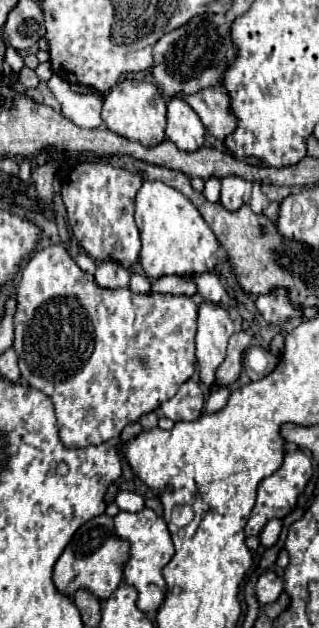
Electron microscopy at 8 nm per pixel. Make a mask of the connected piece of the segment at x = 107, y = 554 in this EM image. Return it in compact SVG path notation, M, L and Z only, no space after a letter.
M100 514L94 520L86 522L70 540L70 544L60 554L54 566L54 586L62 596L72 596L76 590L84 588L96 598L106 600L118 588L122 580L122 566L126 562L126 542L114 538L114 522L110 516Z

